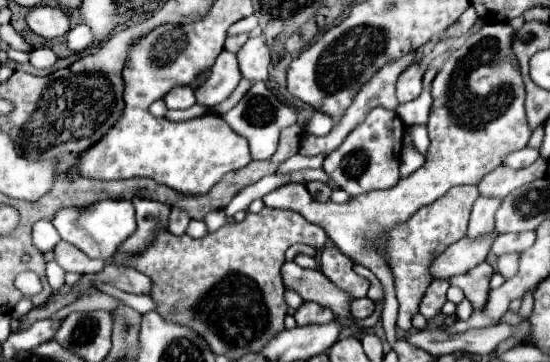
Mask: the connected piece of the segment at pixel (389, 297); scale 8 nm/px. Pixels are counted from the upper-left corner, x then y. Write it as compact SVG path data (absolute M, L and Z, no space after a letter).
M489 22L479 32L471 34L467 42L455 50L439 74L433 80L433 106L429 116L429 156L425 164L413 172L411 176L399 180L395 188L389 188L385 192L369 192L351 198L345 204L317 204L305 188L305 184L285 184L263 196L265 206L271 208L289 208L299 214L303 214L309 222L319 224L325 228L327 236L333 240L333 244L351 256L357 264L363 264L369 268L379 282L383 284L383 328L387 334L387 340L391 342L395 336L395 322L397 322L397 298L395 298L395 286L393 276L389 272L389 266L385 264L385 258L379 254L377 246L367 248L365 240L375 238L383 240L383 234L393 228L393 224L407 220L417 212L417 208L431 204L433 200L441 198L449 188L449 182L455 176L455 184L479 184L485 174L493 172L497 166L501 166L503 156L521 150L529 142L529 126L525 120L525 86L521 72L517 68L517 60L513 60L513 50L509 48L509 40L513 40L513 28L503 22Z

